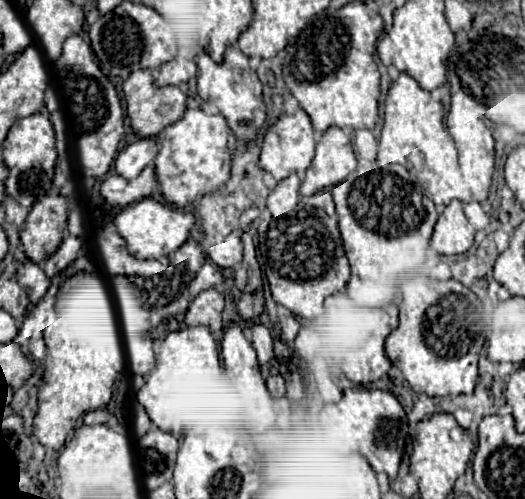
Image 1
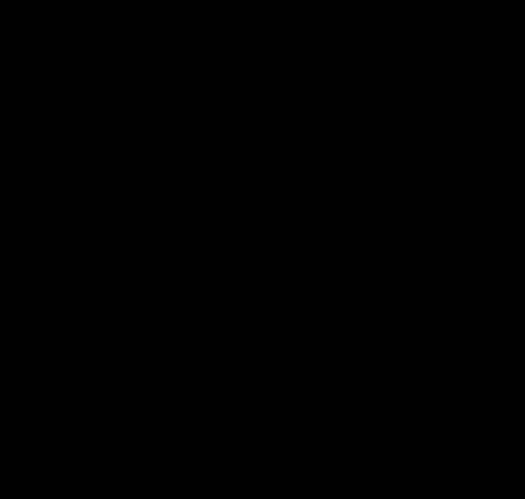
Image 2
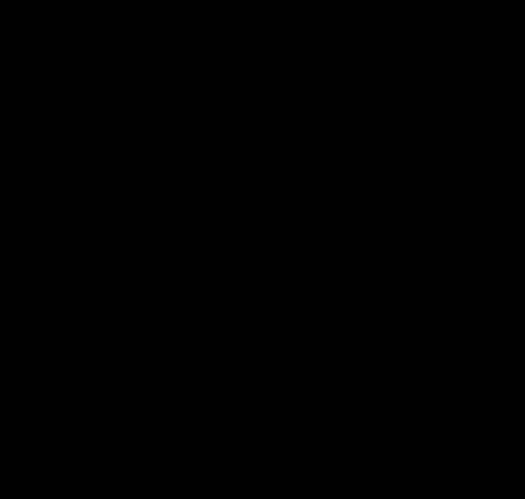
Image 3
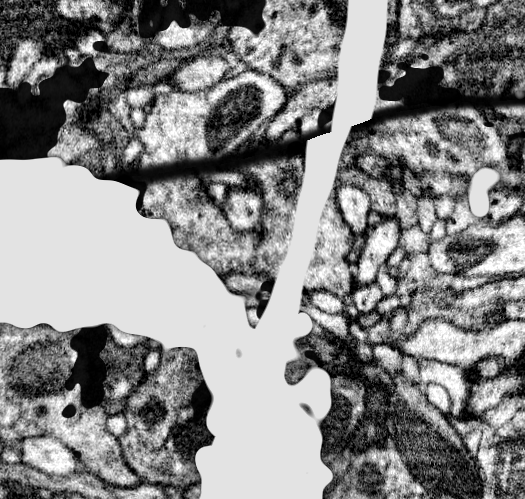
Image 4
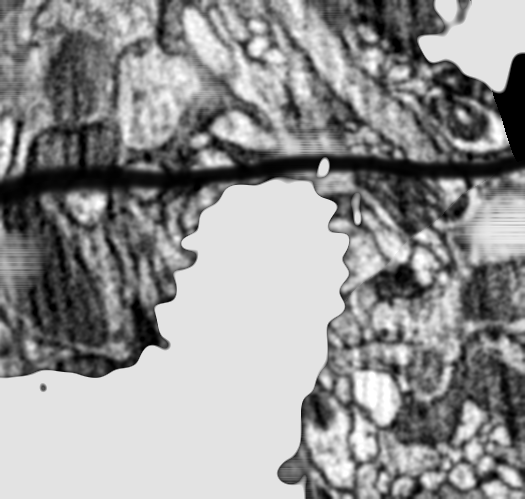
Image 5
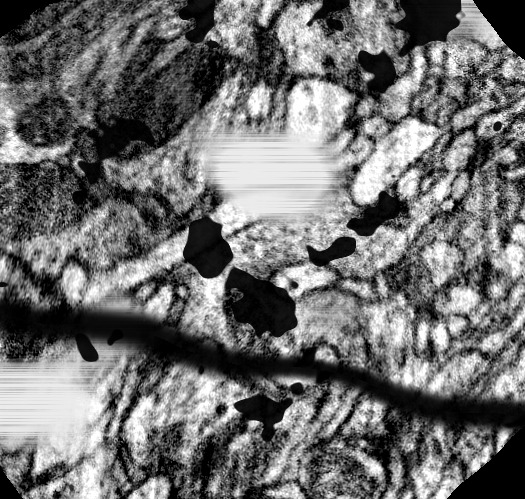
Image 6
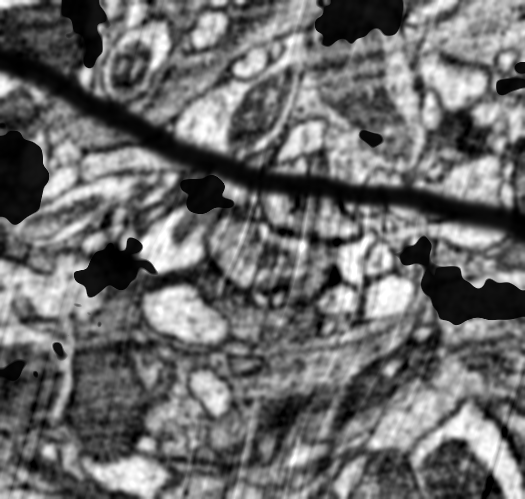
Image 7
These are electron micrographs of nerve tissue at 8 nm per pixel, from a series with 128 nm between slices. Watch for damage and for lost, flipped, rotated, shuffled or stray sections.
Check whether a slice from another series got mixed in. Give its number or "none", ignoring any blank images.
1

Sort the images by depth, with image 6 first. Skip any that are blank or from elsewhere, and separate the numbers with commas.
6, 4, 5, 7

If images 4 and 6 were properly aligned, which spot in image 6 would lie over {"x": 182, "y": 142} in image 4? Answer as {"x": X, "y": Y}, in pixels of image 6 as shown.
{"x": 400, "y": 331}

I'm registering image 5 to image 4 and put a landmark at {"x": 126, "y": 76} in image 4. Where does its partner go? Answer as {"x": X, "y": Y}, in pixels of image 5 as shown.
{"x": 410, "y": 117}

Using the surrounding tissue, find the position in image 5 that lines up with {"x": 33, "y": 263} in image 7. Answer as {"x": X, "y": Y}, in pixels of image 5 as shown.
{"x": 171, "y": 45}

